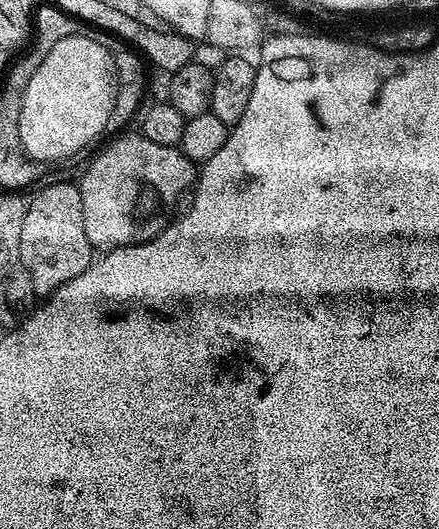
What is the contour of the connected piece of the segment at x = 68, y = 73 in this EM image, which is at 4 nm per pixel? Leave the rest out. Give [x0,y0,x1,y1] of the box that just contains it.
[18,33,116,165]

